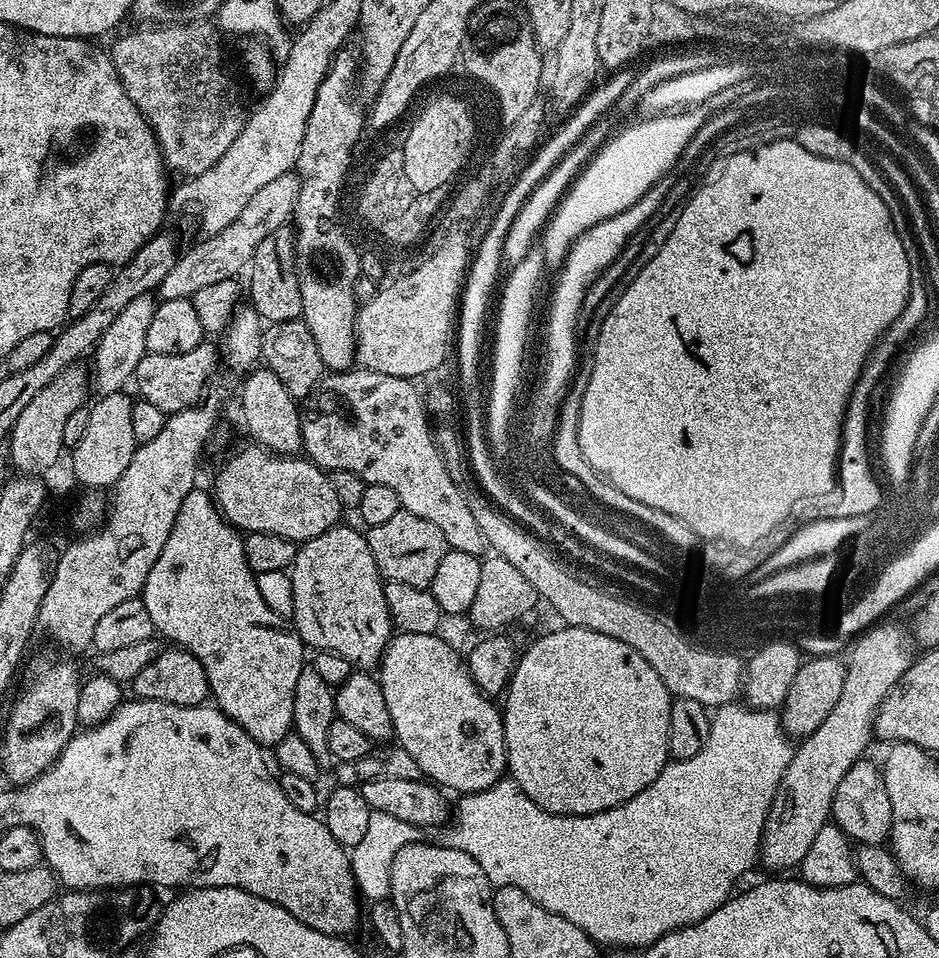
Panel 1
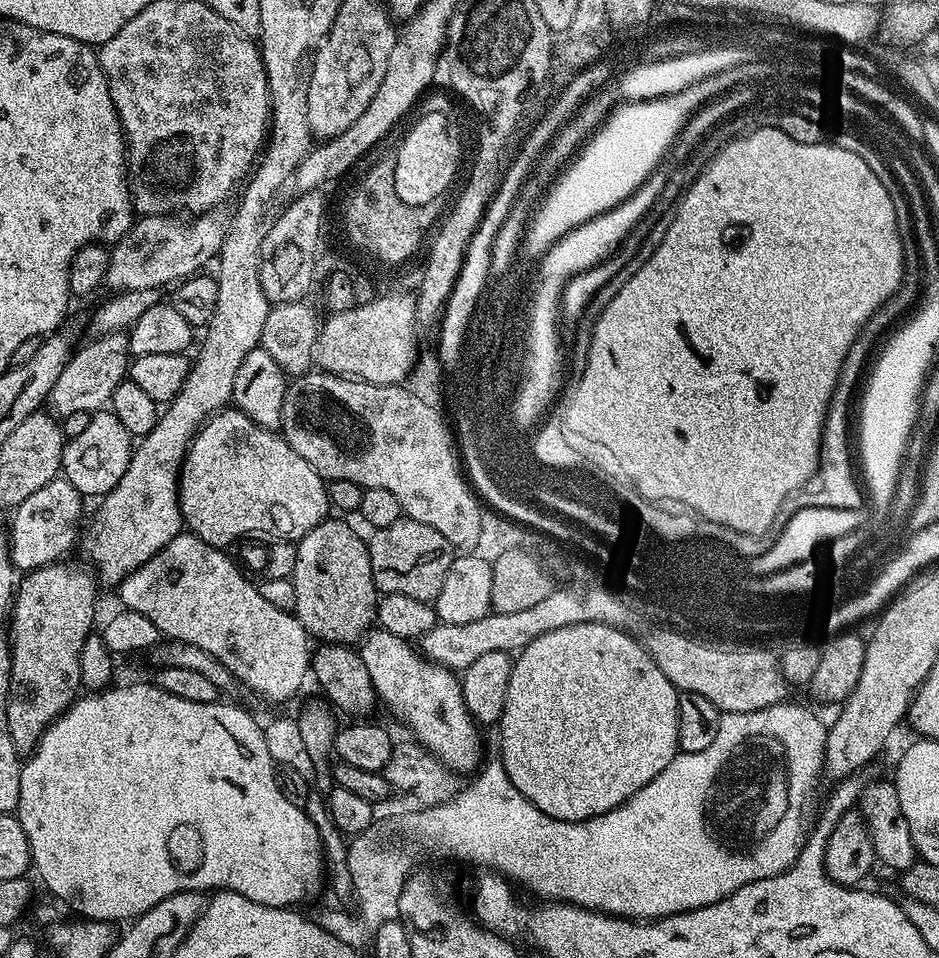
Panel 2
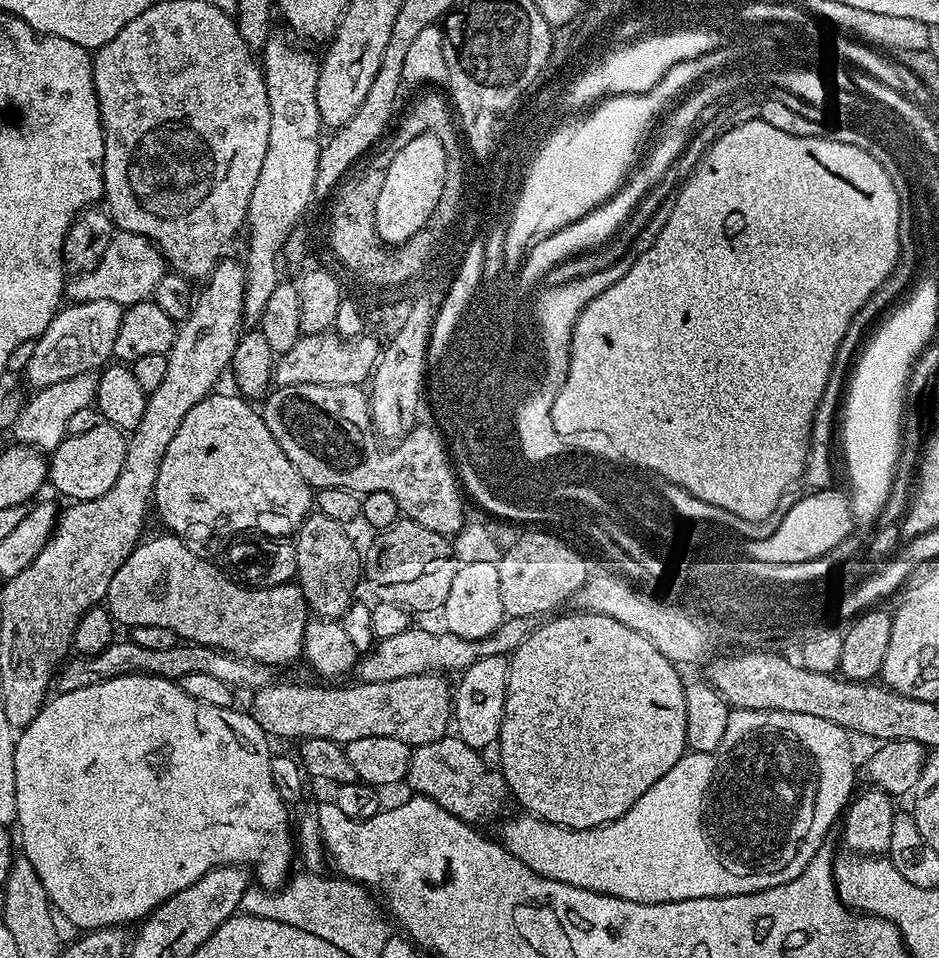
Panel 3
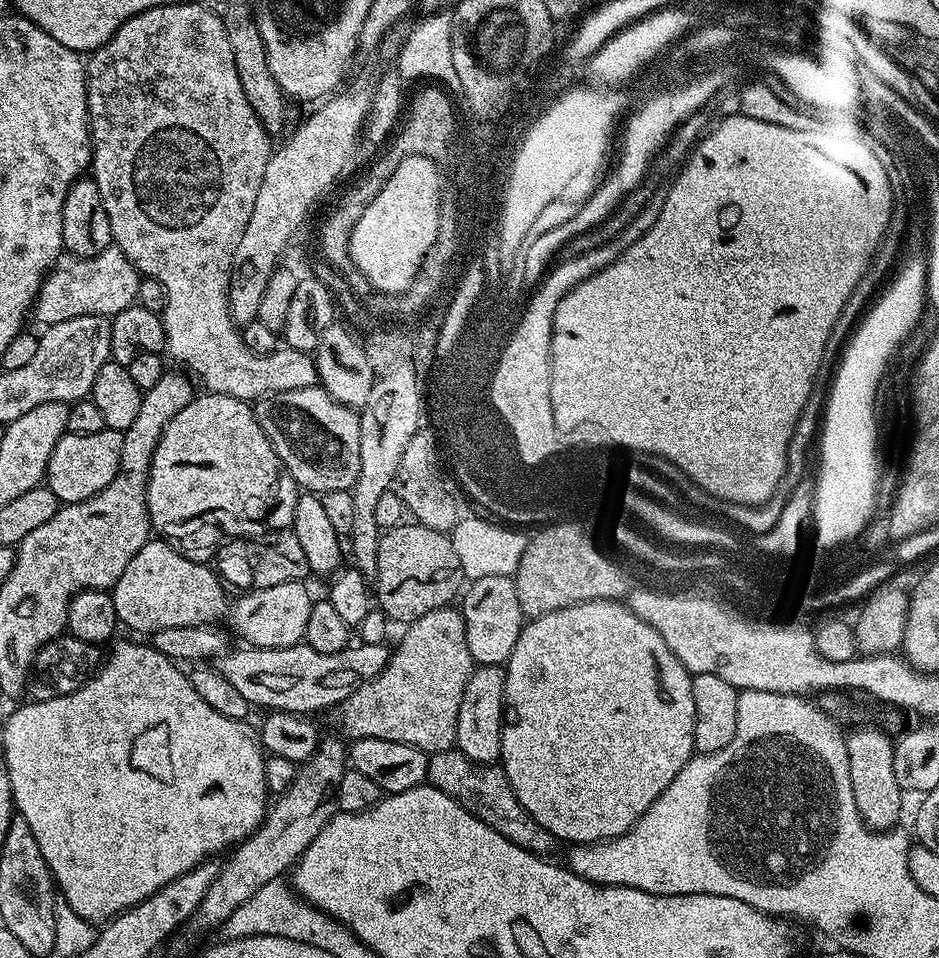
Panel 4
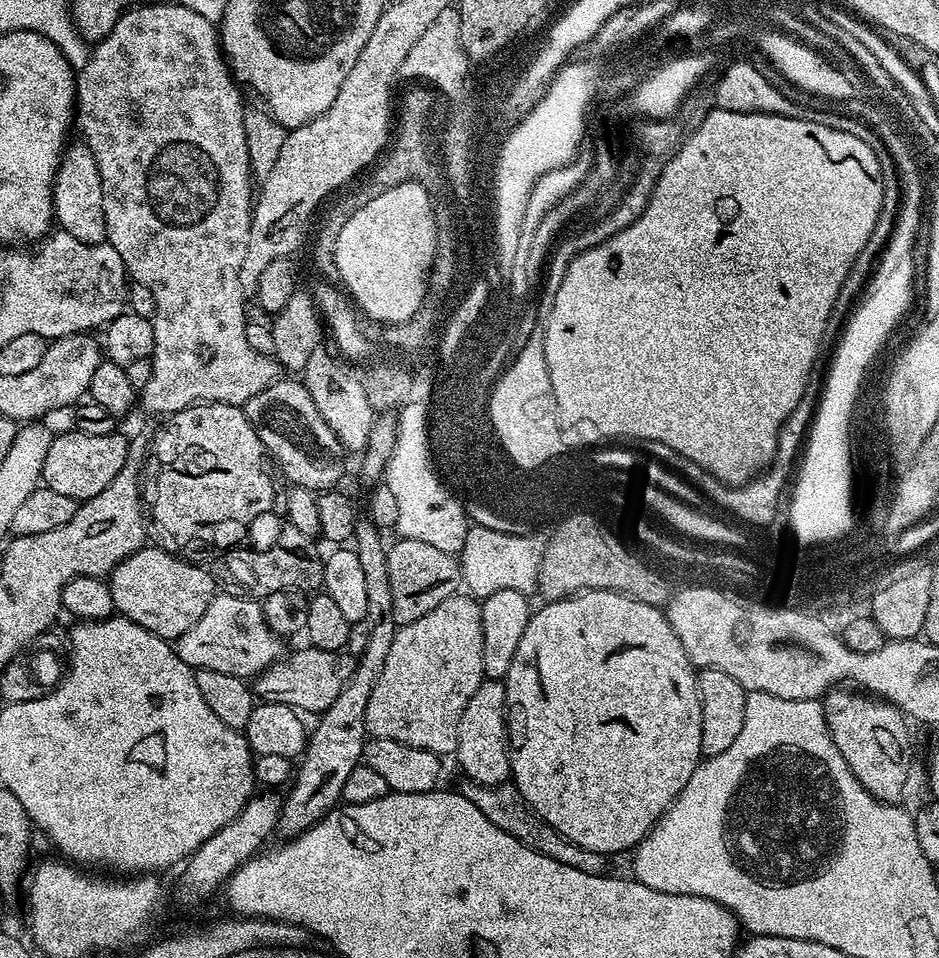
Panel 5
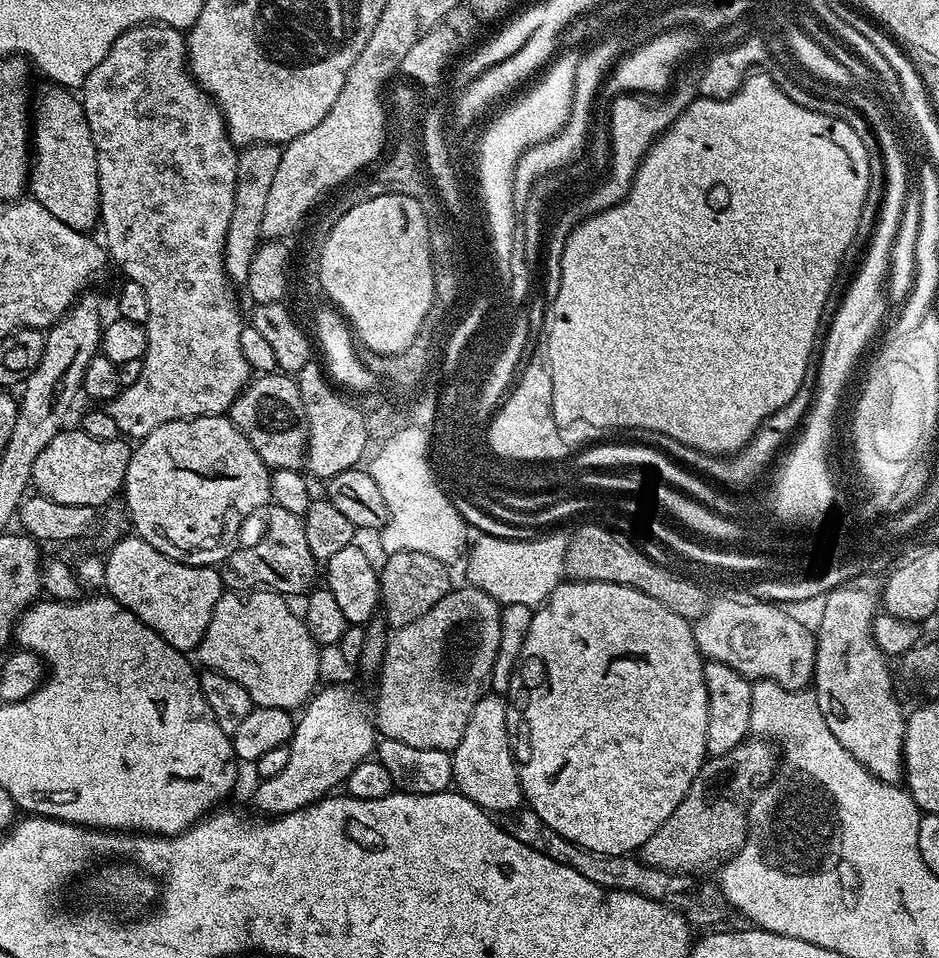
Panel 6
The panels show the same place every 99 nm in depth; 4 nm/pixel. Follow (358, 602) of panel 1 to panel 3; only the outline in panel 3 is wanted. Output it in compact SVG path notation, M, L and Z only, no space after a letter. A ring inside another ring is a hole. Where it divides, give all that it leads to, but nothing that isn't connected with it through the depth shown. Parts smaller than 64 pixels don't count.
M309 514L295 533L296 580L309 609L320 618L340 618L354 603L356 583L362 580L362 552L348 537L349 529L319 514Z

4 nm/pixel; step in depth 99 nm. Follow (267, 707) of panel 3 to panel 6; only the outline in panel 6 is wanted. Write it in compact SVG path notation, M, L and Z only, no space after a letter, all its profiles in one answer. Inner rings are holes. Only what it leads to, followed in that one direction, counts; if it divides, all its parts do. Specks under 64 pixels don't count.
M471 586L453 587L437 604L430 606L422 618L414 618L406 626L395 629L389 635L388 645L384 647L384 664L378 673L380 689L376 692L376 712L374 708L374 723L377 733L383 739L406 742L406 746L418 746L422 750L442 750L449 754L462 742L462 734L466 734L466 722L470 722L470 710L474 710L476 703L480 701L489 691L492 682L492 671L494 670L494 658L498 656L498 638L501 637L500 609L502 604L495 600L490 594L481 589Z

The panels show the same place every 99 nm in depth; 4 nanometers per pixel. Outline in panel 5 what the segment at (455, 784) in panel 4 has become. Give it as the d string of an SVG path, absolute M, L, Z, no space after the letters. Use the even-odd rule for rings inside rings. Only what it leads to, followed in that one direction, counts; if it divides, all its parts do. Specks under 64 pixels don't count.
M468 782L465 785L462 788L464 797L470 802L474 802L474 806L478 806L478 810L482 810L482 814L486 814L486 818L490 818L490 822L494 822L494 826L498 826L506 834L518 838L518 842L522 842L522 846L546 854L546 858L554 858L554 862L562 862L562 866L574 866L574 870L582 870L586 874L598 876L605 871L605 853L586 850L582 846L578 846L578 842L570 842L570 838L566 838L562 834L558 834L558 830L548 827L529 808L515 783L505 782L491 785Z

